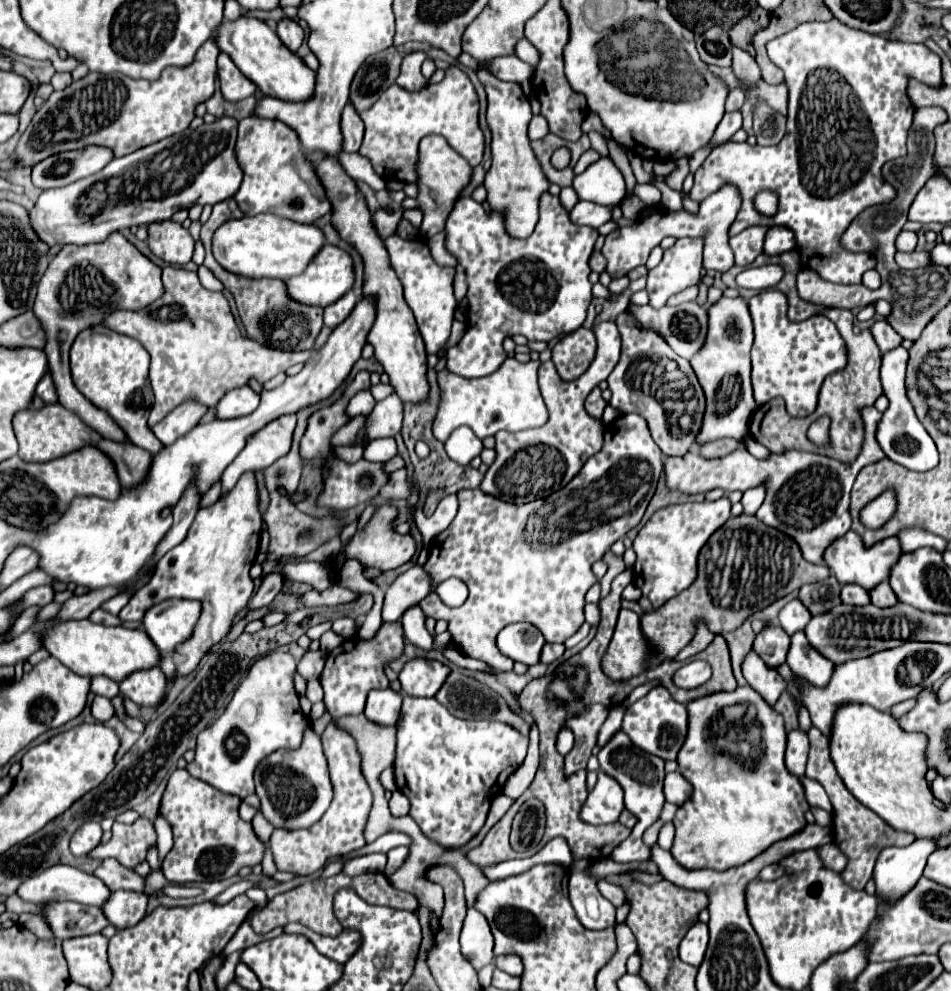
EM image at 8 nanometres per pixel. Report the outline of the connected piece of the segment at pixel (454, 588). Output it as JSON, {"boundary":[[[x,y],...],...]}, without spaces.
{"boundary":[[[449,578],[449,580],[445,580],[445,582],[441,582],[437,586],[437,594],[441,596],[441,600],[445,604],[461,606],[465,602],[465,598],[467,598],[467,588],[465,588],[465,584],[461,580]]]}

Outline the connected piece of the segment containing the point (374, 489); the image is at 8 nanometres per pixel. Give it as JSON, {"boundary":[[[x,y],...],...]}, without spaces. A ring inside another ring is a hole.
{"boundary":[[[367,370],[357,372],[355,380],[353,380],[351,384],[347,384],[347,388],[345,388],[345,392],[343,392],[343,396],[341,396],[339,400],[335,400],[331,406],[319,408],[319,410],[313,412],[313,414],[309,416],[309,420],[307,420],[307,430],[305,430],[303,438],[301,438],[299,454],[301,454],[301,460],[303,460],[303,462],[313,462],[315,468],[319,468],[319,472],[321,472],[321,478],[323,478],[325,488],[321,490],[319,498],[317,498],[317,504],[319,504],[319,506],[333,508],[333,510],[351,510],[351,508],[355,508],[355,506],[359,506],[359,504],[371,502],[371,500],[379,494],[379,490],[389,482],[389,472],[383,470],[383,462],[369,462],[369,460],[361,458],[361,460],[349,464],[349,462],[341,460],[341,458],[335,454],[333,446],[331,446],[333,434],[351,420],[351,416],[347,414],[347,404],[349,404],[349,400],[351,400],[357,392],[369,390],[369,386],[371,386],[371,382],[369,382],[369,372],[367,372]],[[363,472],[371,472],[371,474],[373,474],[375,482],[373,482],[371,488],[359,488],[357,480],[359,480],[359,476],[361,476]]]}

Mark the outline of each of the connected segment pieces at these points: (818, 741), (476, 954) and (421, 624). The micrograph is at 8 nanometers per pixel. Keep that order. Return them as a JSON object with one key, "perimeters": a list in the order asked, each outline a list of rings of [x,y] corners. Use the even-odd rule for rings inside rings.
{"perimeters":[[[[811,726],[807,730],[807,736],[811,742],[807,776],[817,780],[829,796],[831,806],[833,806],[833,824],[831,824],[833,826],[833,842],[847,856],[847,866],[841,872],[841,878],[851,888],[863,890],[865,884],[871,880],[871,872],[873,872],[877,854],[887,846],[909,846],[915,840],[915,836],[909,832],[897,832],[897,830],[889,828],[887,824],[881,824],[881,820],[877,820],[877,816],[873,816],[873,812],[869,812],[869,808],[861,808],[861,804],[857,804],[857,800],[853,800],[853,796],[849,796],[849,790],[845,788],[845,784],[841,784],[841,778],[837,776],[837,772],[833,768],[829,740],[825,740],[825,736],[815,726]]],[[[467,910],[467,918],[461,930],[461,954],[471,962],[471,966],[479,972],[487,964],[493,962],[493,934],[487,918],[475,910]]],[[[411,606],[403,614],[401,622],[403,622],[403,628],[405,628],[405,638],[411,644],[415,644],[415,646],[419,646],[419,648],[423,648],[427,652],[433,650],[433,636],[425,628],[425,614],[421,612],[419,606]]]]}

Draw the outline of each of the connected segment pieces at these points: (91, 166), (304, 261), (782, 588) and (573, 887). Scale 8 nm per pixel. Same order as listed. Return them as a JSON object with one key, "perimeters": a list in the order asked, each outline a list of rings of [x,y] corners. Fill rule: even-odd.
{"perimeters":[[[[83,146],[71,152],[59,152],[33,166],[33,184],[43,190],[67,186],[79,178],[97,174],[113,158],[113,150],[101,146]]],[[[261,214],[229,220],[213,234],[213,256],[229,272],[247,278],[291,278],[305,272],[311,260],[325,246],[325,234],[315,224],[297,224],[293,220]]],[[[741,514],[737,518],[731,518],[721,530],[717,530],[713,534],[713,538],[709,540],[709,546],[705,546],[705,560],[703,560],[703,568],[699,568],[699,576],[697,580],[693,582],[691,588],[687,588],[685,592],[681,592],[681,596],[675,596],[673,600],[669,600],[665,606],[653,610],[651,608],[651,602],[643,596],[639,598],[639,606],[643,608],[643,612],[649,612],[649,614],[643,614],[641,618],[641,630],[649,636],[649,642],[655,644],[655,656],[651,660],[649,666],[655,666],[655,664],[661,664],[665,658],[675,658],[675,660],[687,660],[695,654],[699,654],[701,650],[705,650],[713,636],[715,634],[725,634],[725,632],[733,632],[737,630],[751,614],[767,608],[769,604],[773,604],[775,600],[791,594],[793,590],[799,590],[803,584],[803,588],[799,590],[799,600],[807,606],[807,610],[811,612],[811,616],[819,616],[819,614],[825,614],[829,612],[833,606],[839,606],[841,604],[841,584],[837,582],[835,576],[831,576],[829,580],[825,580],[827,576],[831,574],[831,570],[827,566],[817,566],[817,564],[811,564],[803,558],[799,546],[795,544],[795,540],[791,536],[785,536],[783,532],[771,528],[771,526],[765,526],[761,524],[755,516],[747,516],[747,514]],[[775,552],[779,556],[789,558],[789,564],[785,564],[783,568],[789,568],[789,576],[783,576],[781,574],[781,560],[777,560]],[[725,556],[725,566],[721,566],[721,578],[719,578],[719,584],[713,582],[713,572],[719,570],[719,558]],[[697,622],[705,622],[707,628],[713,632],[707,632],[707,628],[703,630],[703,626],[697,628]]],[[[575,870],[569,880],[569,900],[577,912],[579,922],[589,930],[603,930],[615,926],[615,906],[601,896],[597,880],[581,870]]]]}

